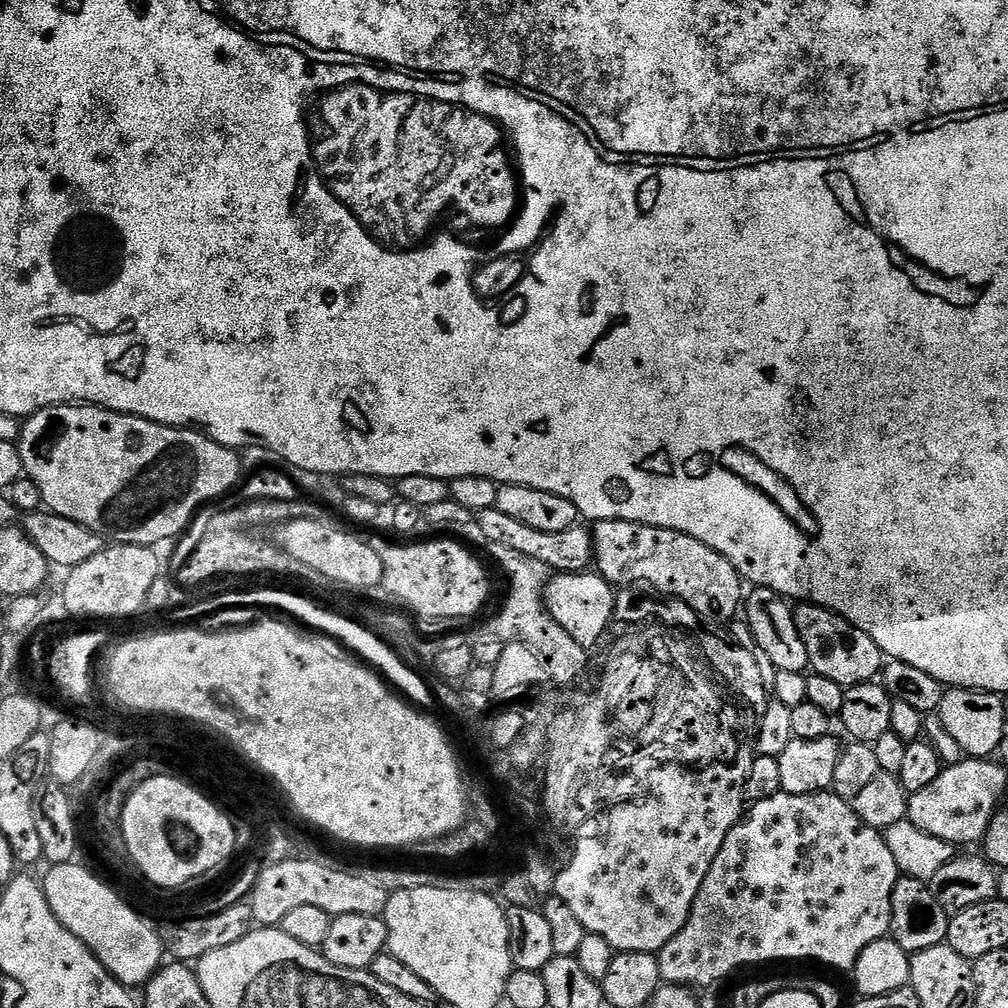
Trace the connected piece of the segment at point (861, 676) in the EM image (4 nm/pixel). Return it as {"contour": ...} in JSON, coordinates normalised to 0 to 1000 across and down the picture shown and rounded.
{"contour":[[[791,598],[786,612],[800,641],[802,663],[809,670],[823,673],[838,684],[852,679],[864,679],[872,672],[879,652],[867,637],[867,633],[863,633],[863,629],[839,617],[839,613],[835,613],[830,607],[824,607],[822,603],[811,599]]]}

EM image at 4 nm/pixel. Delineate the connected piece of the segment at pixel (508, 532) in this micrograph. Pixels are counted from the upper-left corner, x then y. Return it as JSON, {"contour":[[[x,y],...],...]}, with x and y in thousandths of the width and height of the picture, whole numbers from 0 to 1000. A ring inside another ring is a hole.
{"contour":[[[483,504],[471,509],[471,523],[476,523],[476,528],[481,532],[484,540],[502,542],[506,546],[515,546],[525,554],[534,554],[534,558],[542,558],[542,562],[552,569],[561,567],[581,567],[588,563],[589,545],[587,543],[587,529],[581,523],[572,522],[565,526],[554,526],[554,530],[542,530],[542,526],[529,526],[519,518],[513,518],[498,510],[493,504]]]}

